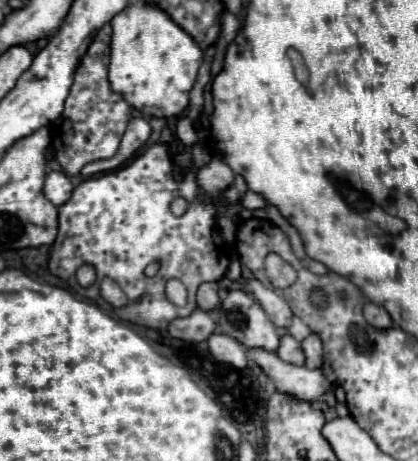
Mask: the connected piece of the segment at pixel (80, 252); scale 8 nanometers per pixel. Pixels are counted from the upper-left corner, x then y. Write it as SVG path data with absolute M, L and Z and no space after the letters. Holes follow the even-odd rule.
M152 145L132 163L82 181L70 201L58 207L58 237L48 249L48 269L78 295L92 299L98 307L112 311L120 319L162 331L172 319L188 317L196 309L196 289L200 283L218 281L228 269L226 253L218 253L224 241L214 227L214 215L216 209L200 201L196 173L186 171L184 179L176 181L168 147ZM178 197L190 203L188 211L180 217L170 209L170 203ZM152 261L158 261L160 269L154 277L146 279L144 269ZM82 265L96 269L96 283L90 287L80 287L74 277ZM104 277L120 285L130 305L114 309L102 299L100 281ZM170 277L178 277L188 289L188 303L184 307L176 307L164 297L164 285Z

